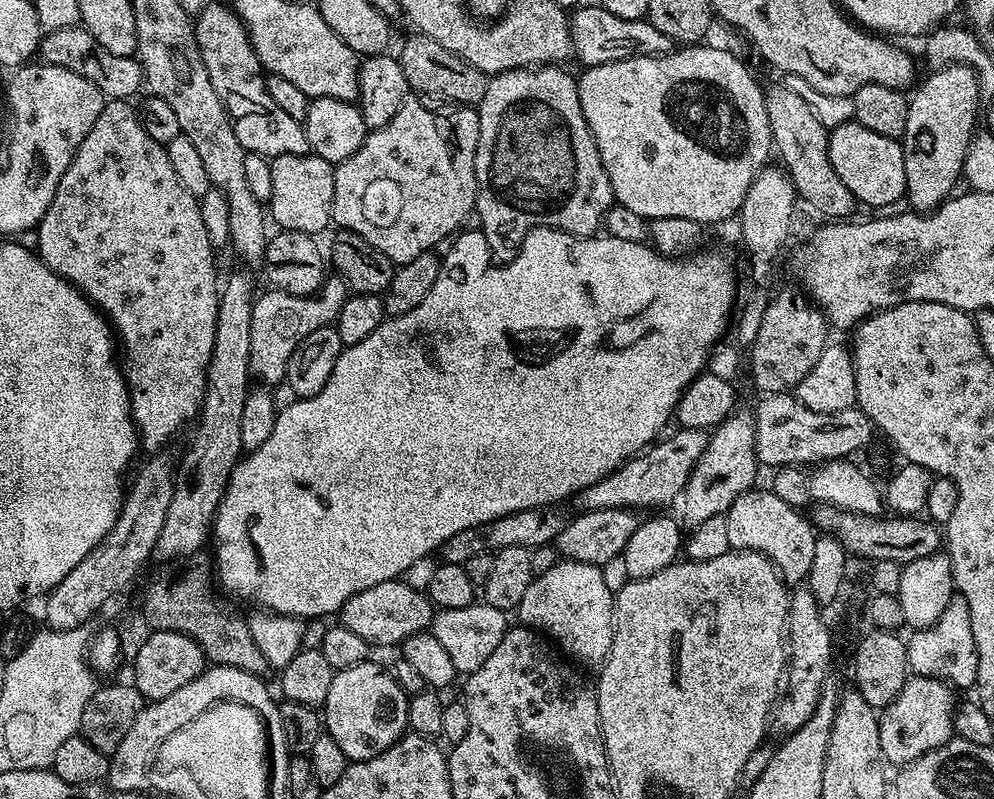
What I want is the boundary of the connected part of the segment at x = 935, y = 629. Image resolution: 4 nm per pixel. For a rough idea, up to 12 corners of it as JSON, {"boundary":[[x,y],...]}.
{"boundary":[[954,594],[906,640],[909,673],[956,690],[978,678],[970,606]]}

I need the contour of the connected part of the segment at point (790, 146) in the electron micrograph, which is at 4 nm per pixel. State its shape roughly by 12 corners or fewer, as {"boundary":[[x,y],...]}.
{"boundary":[[790,86],[764,93],[797,197],[824,218],[858,202],[834,174],[829,129]]}

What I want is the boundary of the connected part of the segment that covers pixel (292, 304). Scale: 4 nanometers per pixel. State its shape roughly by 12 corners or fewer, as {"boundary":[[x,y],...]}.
{"boundary":[[267,290],[252,301],[250,366],[261,385],[288,375],[314,334],[316,300]]}

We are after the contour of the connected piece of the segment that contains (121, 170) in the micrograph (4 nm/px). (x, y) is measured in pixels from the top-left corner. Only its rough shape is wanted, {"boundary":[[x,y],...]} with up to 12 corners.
{"boundary":[[127,99],[34,229],[122,345],[145,453],[200,415],[214,246]]}

